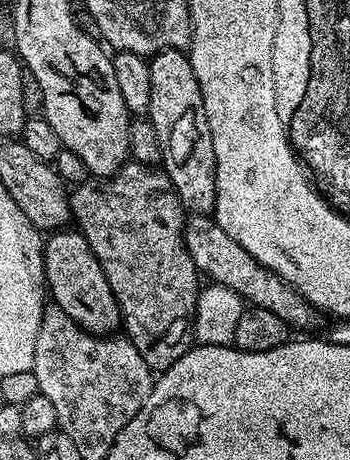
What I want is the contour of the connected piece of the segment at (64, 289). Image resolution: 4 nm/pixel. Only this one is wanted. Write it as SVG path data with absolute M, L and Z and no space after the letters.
M57 230L49 241L43 244L45 261L45 283L52 303L58 304L67 314L67 318L84 328L86 332L105 338L108 332L121 328L121 311L117 305L115 294L103 274L103 266L99 266L99 258L91 250L87 238L79 230Z

